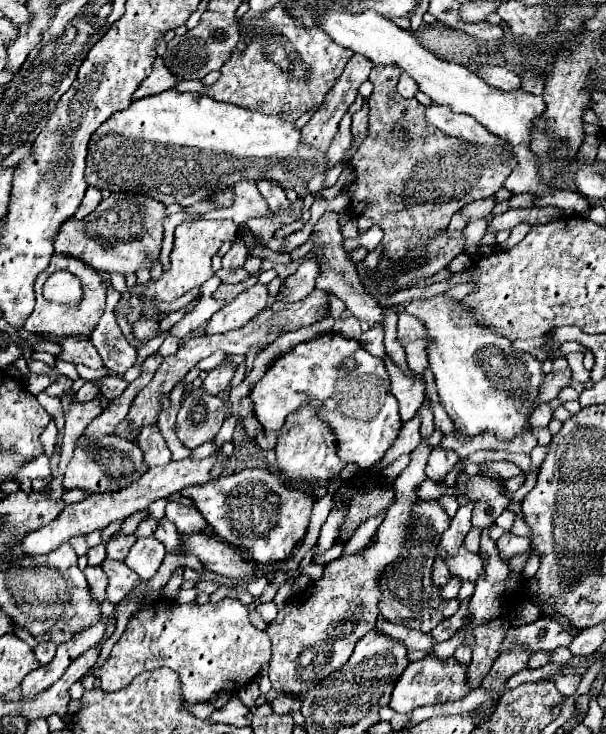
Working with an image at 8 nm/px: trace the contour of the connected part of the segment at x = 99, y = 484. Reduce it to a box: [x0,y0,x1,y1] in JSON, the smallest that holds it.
[64,434,146,494]

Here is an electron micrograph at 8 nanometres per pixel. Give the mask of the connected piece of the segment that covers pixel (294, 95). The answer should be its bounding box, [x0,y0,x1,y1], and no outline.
[204,4,352,120]

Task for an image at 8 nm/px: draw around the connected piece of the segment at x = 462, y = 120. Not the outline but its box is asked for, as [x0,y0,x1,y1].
[426,104,502,148]

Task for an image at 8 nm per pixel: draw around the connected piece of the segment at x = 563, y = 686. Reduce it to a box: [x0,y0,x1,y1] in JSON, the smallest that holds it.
[540,674,580,696]

